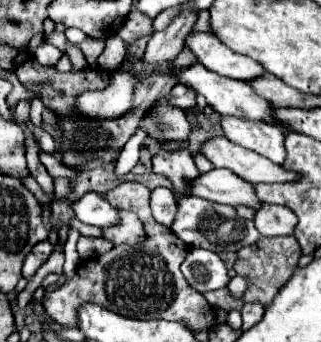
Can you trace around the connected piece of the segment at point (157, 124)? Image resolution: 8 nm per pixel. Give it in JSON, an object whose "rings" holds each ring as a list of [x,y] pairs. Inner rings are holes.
{"rings":[[[166,99],[158,101],[140,123],[154,139],[186,139],[190,123],[182,109],[168,105]]]}

